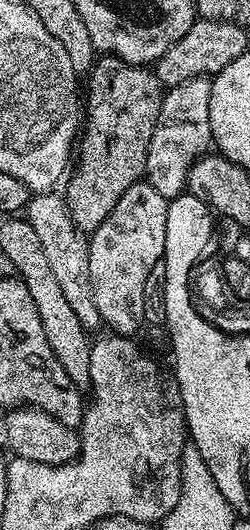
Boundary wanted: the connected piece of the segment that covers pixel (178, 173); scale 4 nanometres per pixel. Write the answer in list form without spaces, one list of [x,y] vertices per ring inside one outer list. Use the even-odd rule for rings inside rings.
[[[193,77],[182,85],[165,90],[160,115],[148,143],[144,180],[147,185],[156,187],[156,191],[160,191],[160,195],[167,199],[179,197],[184,192],[188,171],[211,148],[208,119],[208,103],[212,99],[210,82],[210,77]]]

